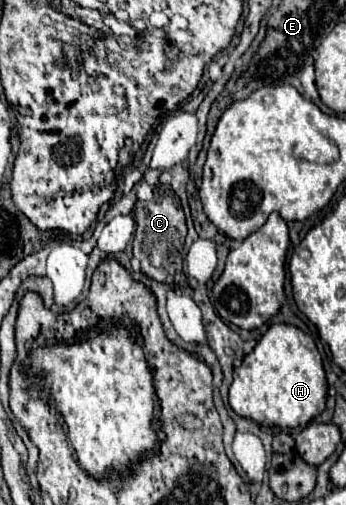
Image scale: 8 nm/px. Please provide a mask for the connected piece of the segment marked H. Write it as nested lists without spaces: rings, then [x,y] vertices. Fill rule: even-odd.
[[[272,325],[242,365],[234,371],[230,385],[230,407],[258,425],[296,429],[306,427],[326,407],[326,375],[322,357],[310,335],[294,325]]]

